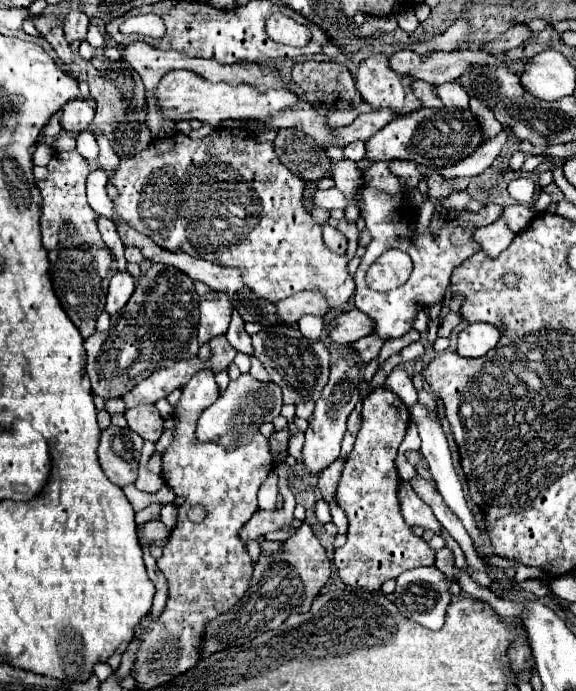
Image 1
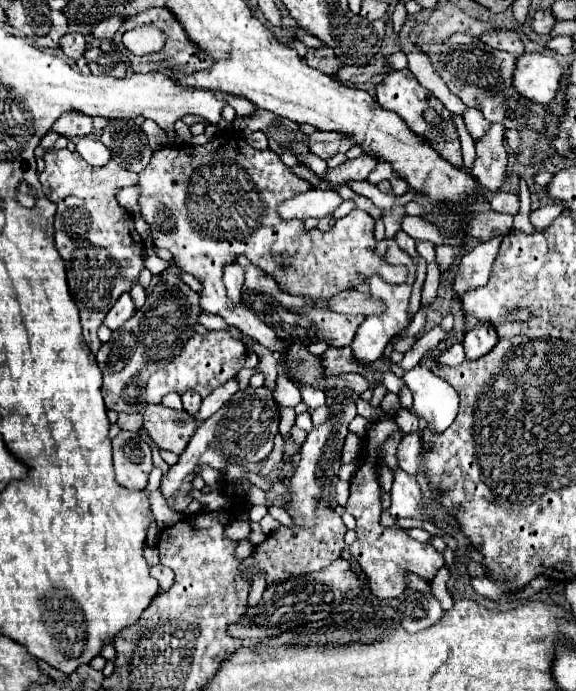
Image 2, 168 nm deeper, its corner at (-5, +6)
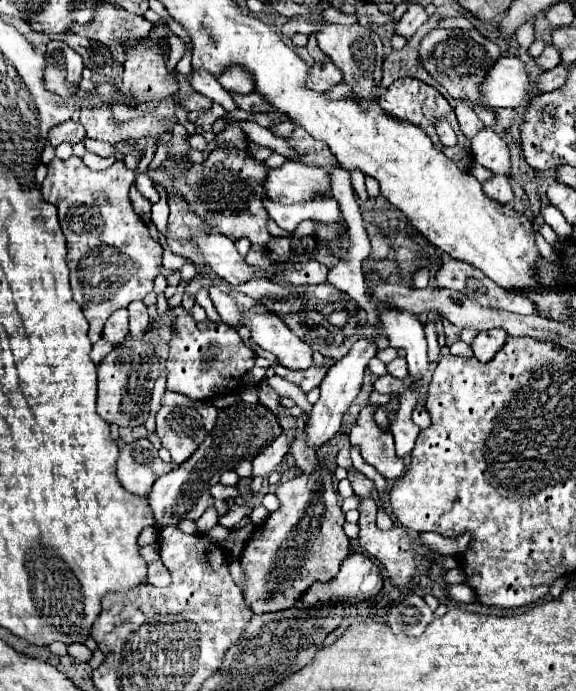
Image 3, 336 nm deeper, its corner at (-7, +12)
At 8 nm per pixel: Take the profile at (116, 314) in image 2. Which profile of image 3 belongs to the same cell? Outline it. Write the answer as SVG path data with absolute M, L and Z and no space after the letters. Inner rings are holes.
M120 310L120 312L114 312L108 320L106 320L106 326L104 326L104 338L112 344L112 346L118 346L126 340L128 336L128 310Z

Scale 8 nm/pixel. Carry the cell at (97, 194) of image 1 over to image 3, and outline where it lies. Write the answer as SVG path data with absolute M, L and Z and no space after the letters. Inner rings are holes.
M86 152L82 160L84 160L84 164L86 164L88 168L92 168L92 170L106 170L106 168L110 168L110 166L116 162L114 156L110 156L110 158L100 158L100 156L90 154L90 152Z

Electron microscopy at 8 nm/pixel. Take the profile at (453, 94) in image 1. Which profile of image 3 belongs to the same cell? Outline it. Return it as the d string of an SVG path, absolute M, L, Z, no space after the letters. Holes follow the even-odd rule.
M484 128L472 140L474 160L498 176L510 176L508 146L492 128Z

